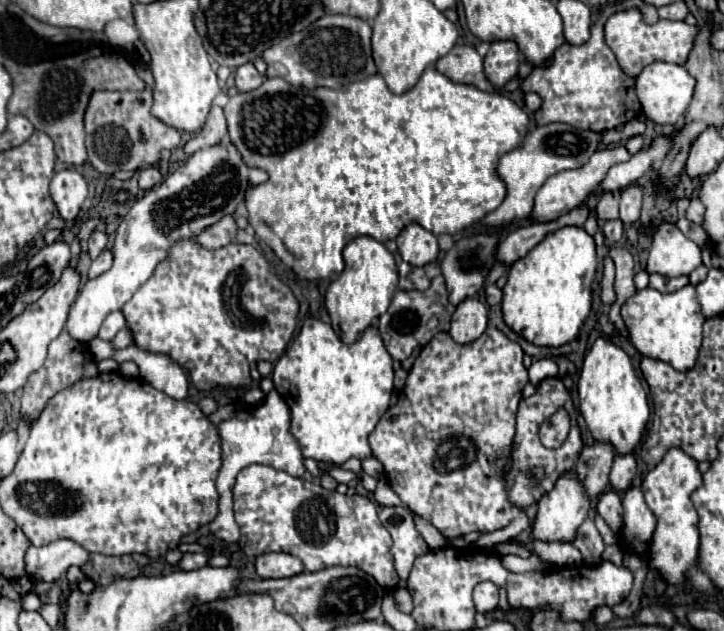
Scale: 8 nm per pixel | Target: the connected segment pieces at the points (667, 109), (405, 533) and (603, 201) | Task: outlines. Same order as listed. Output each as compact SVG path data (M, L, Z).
M654 62L644 66L644 70L636 76L636 94L642 104L642 112L656 124L678 124L692 100L694 82L696 80L686 72L686 68L678 64Z
M382 508L380 510L380 520L384 528L392 536L392 558L394 558L394 568L400 578L408 578L408 572L412 568L412 562L426 554L430 548L424 542L424 538L418 534L414 528L412 516L406 508Z
M618 194L600 196L600 200L596 204L596 212L598 212L598 222L600 224L604 224L606 220L618 218Z

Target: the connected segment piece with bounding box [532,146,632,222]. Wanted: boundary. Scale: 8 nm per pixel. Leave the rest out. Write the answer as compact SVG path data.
M616 146L616 148L606 148L606 150L598 150L592 154L592 158L580 166L580 168L574 168L574 170L566 170L566 172L560 172L560 174L554 174L546 180L546 184L538 190L536 194L536 202L534 202L534 212L532 212L532 218L536 218L538 222L550 222L550 220L556 220L558 216L564 216L566 212L574 210L576 206L580 206L588 194L592 194L600 182L604 180L606 172L618 164L618 162L626 162L632 154L626 150L626 146Z

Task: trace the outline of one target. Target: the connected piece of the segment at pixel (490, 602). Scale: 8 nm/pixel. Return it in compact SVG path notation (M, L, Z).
M478 582L474 586L472 598L474 598L478 612L482 612L482 614L492 612L498 606L498 586L492 582Z

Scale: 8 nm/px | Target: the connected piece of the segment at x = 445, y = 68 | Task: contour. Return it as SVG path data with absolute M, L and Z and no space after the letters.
M454 46L436 62L436 68L458 84L474 84L476 88L482 88L482 92L496 92L484 76L482 56L470 46Z

